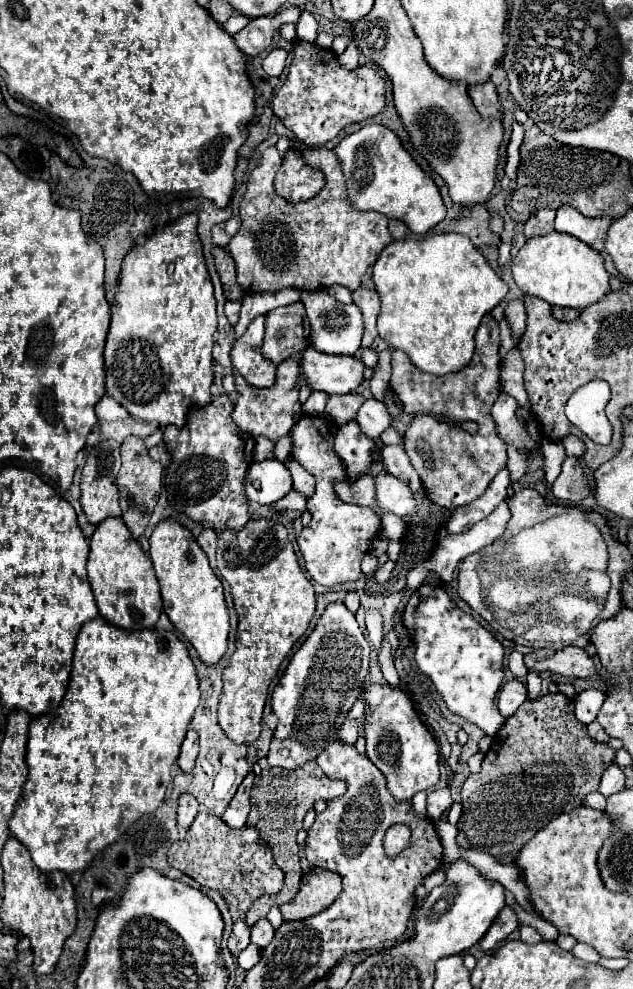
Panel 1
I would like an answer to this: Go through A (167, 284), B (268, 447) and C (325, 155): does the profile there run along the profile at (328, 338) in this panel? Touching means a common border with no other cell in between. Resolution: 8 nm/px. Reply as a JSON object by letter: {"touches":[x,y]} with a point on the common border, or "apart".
{"A":"apart","B":"apart","C":{"touches":[314,289]}}

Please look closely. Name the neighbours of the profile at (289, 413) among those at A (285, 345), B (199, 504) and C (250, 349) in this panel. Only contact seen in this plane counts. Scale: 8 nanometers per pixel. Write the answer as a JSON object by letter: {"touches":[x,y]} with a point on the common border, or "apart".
{"A":{"touches":[288,358]},"B":{"touches":[236,423]},"C":{"touches":[252,386]}}

